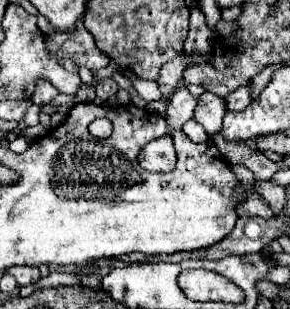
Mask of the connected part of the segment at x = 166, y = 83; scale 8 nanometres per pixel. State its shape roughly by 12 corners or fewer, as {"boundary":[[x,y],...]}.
{"boundary":[[181,55],[161,67],[157,83],[163,97],[171,97],[183,79],[189,61],[207,57]]}

